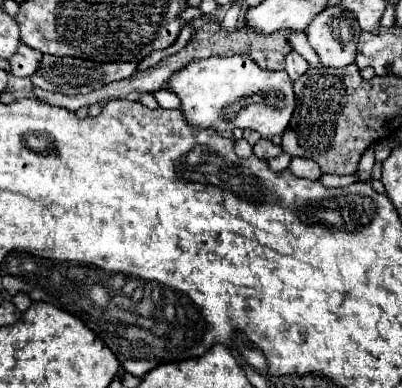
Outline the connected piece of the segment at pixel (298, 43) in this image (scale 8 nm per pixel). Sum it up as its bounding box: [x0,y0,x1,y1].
[288,31,320,67]

